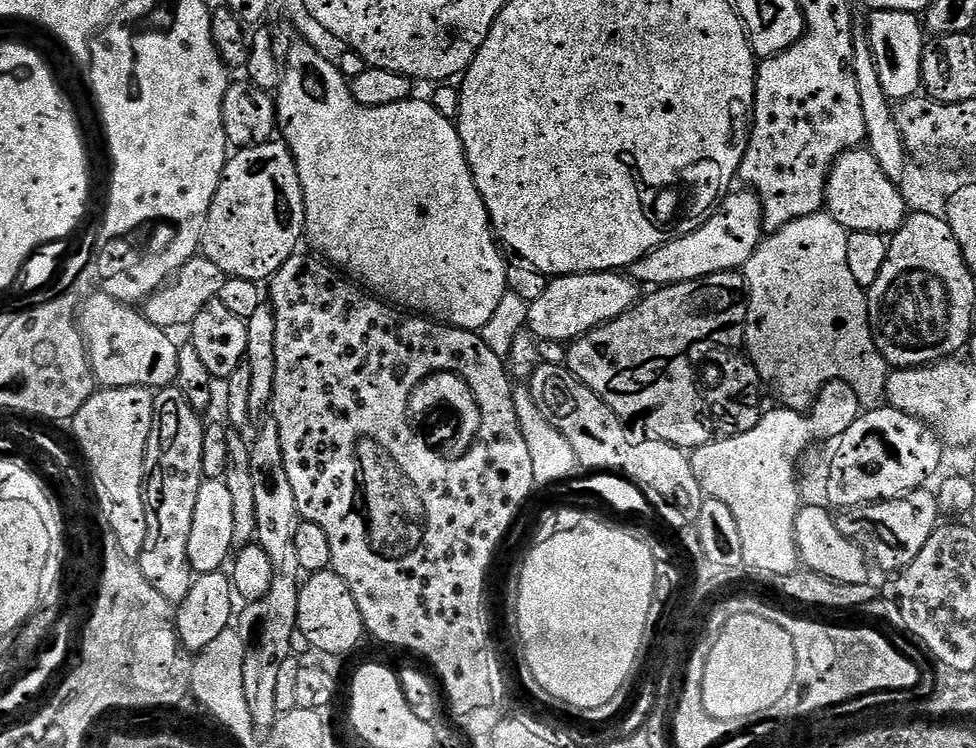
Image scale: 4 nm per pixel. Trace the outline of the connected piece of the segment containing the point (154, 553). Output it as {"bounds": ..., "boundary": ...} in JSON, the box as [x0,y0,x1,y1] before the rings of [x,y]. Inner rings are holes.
{"bounds":[138,386,206,606],"boundary":[[[169,386],[155,393],[154,422],[148,439],[148,453],[144,459],[146,491],[144,503],[148,505],[146,518],[146,542],[138,563],[146,582],[179,606],[186,594],[190,594],[194,573],[190,566],[190,526],[194,526],[194,506],[198,503],[198,486],[202,486],[202,442],[206,427],[201,413],[190,406],[179,388]]]}

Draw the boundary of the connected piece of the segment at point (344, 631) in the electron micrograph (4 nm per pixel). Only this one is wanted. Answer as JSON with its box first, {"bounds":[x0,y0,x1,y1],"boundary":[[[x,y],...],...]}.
{"bounds":[297,570,366,656],"boundary":[[[331,570],[311,573],[301,583],[297,627],[306,634],[317,653],[329,652],[332,656],[344,656],[354,651],[360,639],[366,636],[362,614],[358,602],[354,602],[354,594],[350,594],[350,586],[346,586],[339,574]]]}

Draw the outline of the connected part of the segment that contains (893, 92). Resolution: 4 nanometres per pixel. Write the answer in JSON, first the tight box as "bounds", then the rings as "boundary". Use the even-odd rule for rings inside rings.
{"bounds":[867,10,926,102],"boundary":[[[886,10],[885,12],[873,11],[868,20],[867,43],[872,46],[872,56],[876,59],[878,78],[882,81],[882,90],[893,102],[911,100],[921,91],[922,58],[926,47],[926,28],[921,17],[914,12],[899,12],[898,10]]]}

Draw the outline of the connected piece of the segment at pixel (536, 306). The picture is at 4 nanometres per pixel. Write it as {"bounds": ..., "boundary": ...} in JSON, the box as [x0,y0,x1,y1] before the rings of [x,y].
{"bounds":[527,272,642,342],"boundary":[[[587,272],[577,276],[557,276],[549,279],[546,290],[528,305],[527,331],[537,341],[564,340],[571,342],[590,330],[608,324],[641,299],[642,288],[631,275],[614,272]]]}

